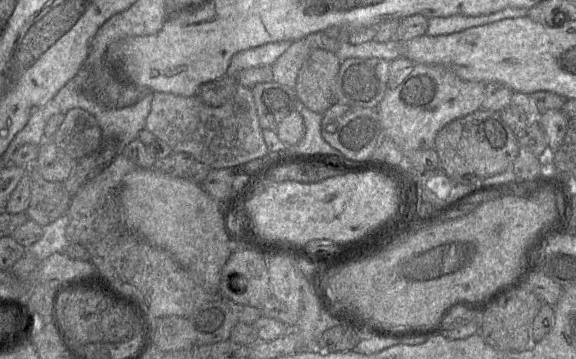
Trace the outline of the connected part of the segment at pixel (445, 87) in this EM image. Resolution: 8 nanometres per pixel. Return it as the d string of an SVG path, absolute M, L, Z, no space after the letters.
M400 56L390 63L388 86L377 106L381 129L403 152L434 147L438 131L449 122L482 108L486 84L459 78L452 70L440 65L415 63Z

